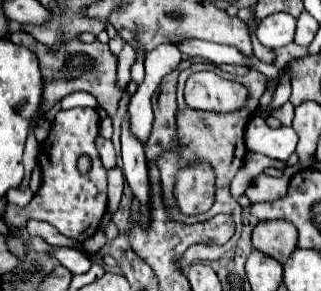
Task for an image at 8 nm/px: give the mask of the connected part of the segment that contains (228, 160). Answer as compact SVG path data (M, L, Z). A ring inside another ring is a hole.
M250 69L250 73L246 77L234 77L234 81L250 87L250 97L244 108L229 112L229 113L198 113L194 109L190 109L184 101L184 85L178 85L178 137L180 137L180 143L184 145L182 149L182 155L178 153L170 153L170 155L162 155L162 159L158 161L160 165L160 173L162 173L162 187L164 187L164 195L168 197L166 205L170 209L170 205L174 203L174 183L176 183L176 177L178 177L178 171L182 171L186 165L190 163L198 163L198 161L206 161L212 169L214 169L214 175L216 175L216 201L212 205L212 209L208 213L200 213L198 217L192 219L192 223L196 221L204 221L204 219L212 219L214 215L218 213L226 213L226 215L232 215L235 223L234 237L231 237L226 245L209 245L209 244L197 244L190 247L182 259L180 259L180 267L186 269L192 261L200 259L200 261L214 261L214 259L220 259L230 247L234 247L234 243L238 241L238 235L240 235L240 229L242 229L242 207L238 205L236 199L230 197L230 181L232 177L237 174L242 161L244 161L244 155L246 155L246 145L244 145L244 129L246 129L246 123L250 121L250 115L256 111L258 107L258 99L262 97L264 89L266 89L266 77L262 73L258 73L256 69ZM230 127L232 127L232 133L230 133Z

